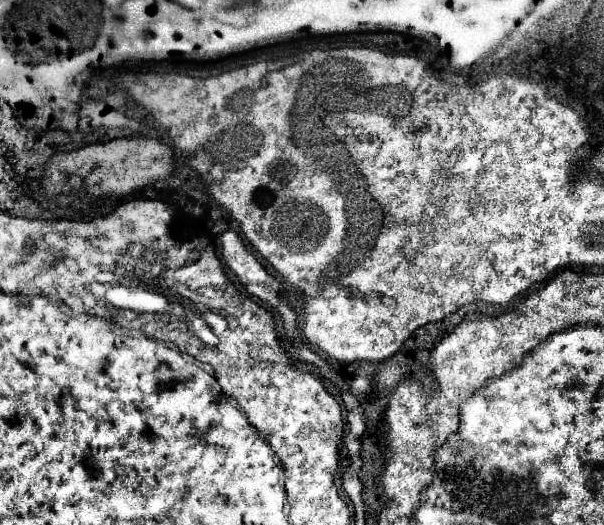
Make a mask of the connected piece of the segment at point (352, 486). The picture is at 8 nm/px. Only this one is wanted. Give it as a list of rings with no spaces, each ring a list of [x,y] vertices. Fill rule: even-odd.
[[[349,465],[343,475],[343,489],[347,491],[347,495],[351,497],[353,503],[363,503],[363,499],[361,499],[363,483],[359,479],[359,473],[361,473],[361,465]]]

